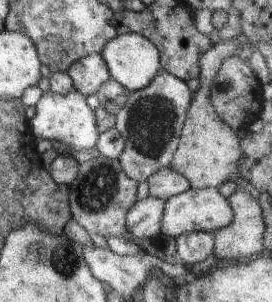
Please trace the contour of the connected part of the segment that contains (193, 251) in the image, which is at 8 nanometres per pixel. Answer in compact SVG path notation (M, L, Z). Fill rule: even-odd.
M199 229L191 233L181 234L176 238L177 256L181 261L195 265L201 263L214 251L214 235Z

